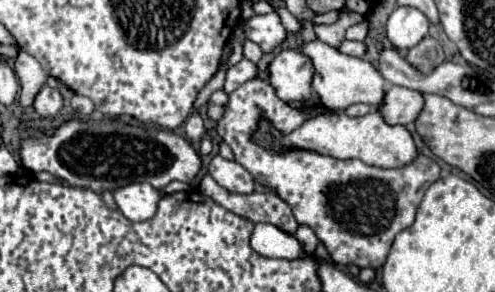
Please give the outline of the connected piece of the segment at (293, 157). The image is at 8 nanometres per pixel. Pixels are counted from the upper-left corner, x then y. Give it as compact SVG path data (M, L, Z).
M253 78L229 94L229 106L217 122L217 132L231 146L235 162L247 168L257 182L277 190L277 194L293 208L293 216L299 224L313 228L335 264L355 264L359 268L377 270L385 264L393 238L413 224L423 192L439 178L439 166L423 154L417 154L405 168L391 170L375 168L361 160L337 160L305 150L291 150L283 156L265 150L247 138L257 130L261 112L265 112L265 118L271 120L277 130L291 132L299 128L307 116L317 114L319 110L321 108L313 108L309 114L303 114L289 108L275 96L267 80Z

